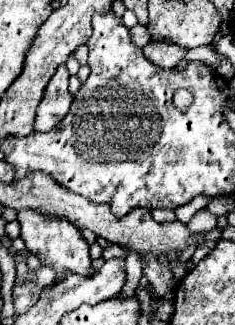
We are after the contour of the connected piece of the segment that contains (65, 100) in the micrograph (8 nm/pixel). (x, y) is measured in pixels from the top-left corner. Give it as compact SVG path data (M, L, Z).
M59 65L55 75L51 77L49 85L45 87L45 95L41 105L37 107L37 119L35 119L35 131L51 131L69 111L73 95L67 89L69 73L65 65Z

